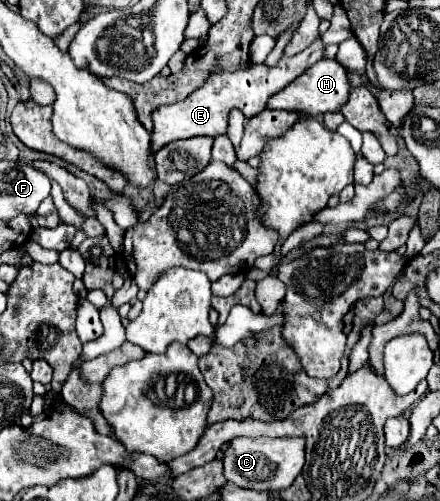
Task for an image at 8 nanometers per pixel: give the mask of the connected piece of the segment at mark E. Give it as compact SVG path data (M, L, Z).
M317 38L309 48L305 48L301 54L291 58L281 58L275 68L267 68L265 64L253 64L247 70L237 72L217 72L209 78L209 84L201 86L193 94L189 94L183 102L175 102L171 106L159 106L155 112L151 112L153 118L153 132L151 132L151 152L155 154L163 146L175 140L183 138L195 138L195 136L217 136L227 134L227 112L231 108L239 108L245 118L255 116L255 112L265 110L267 98L291 84L297 76L301 76L309 66L313 66L317 60L323 58L325 46L321 38Z

